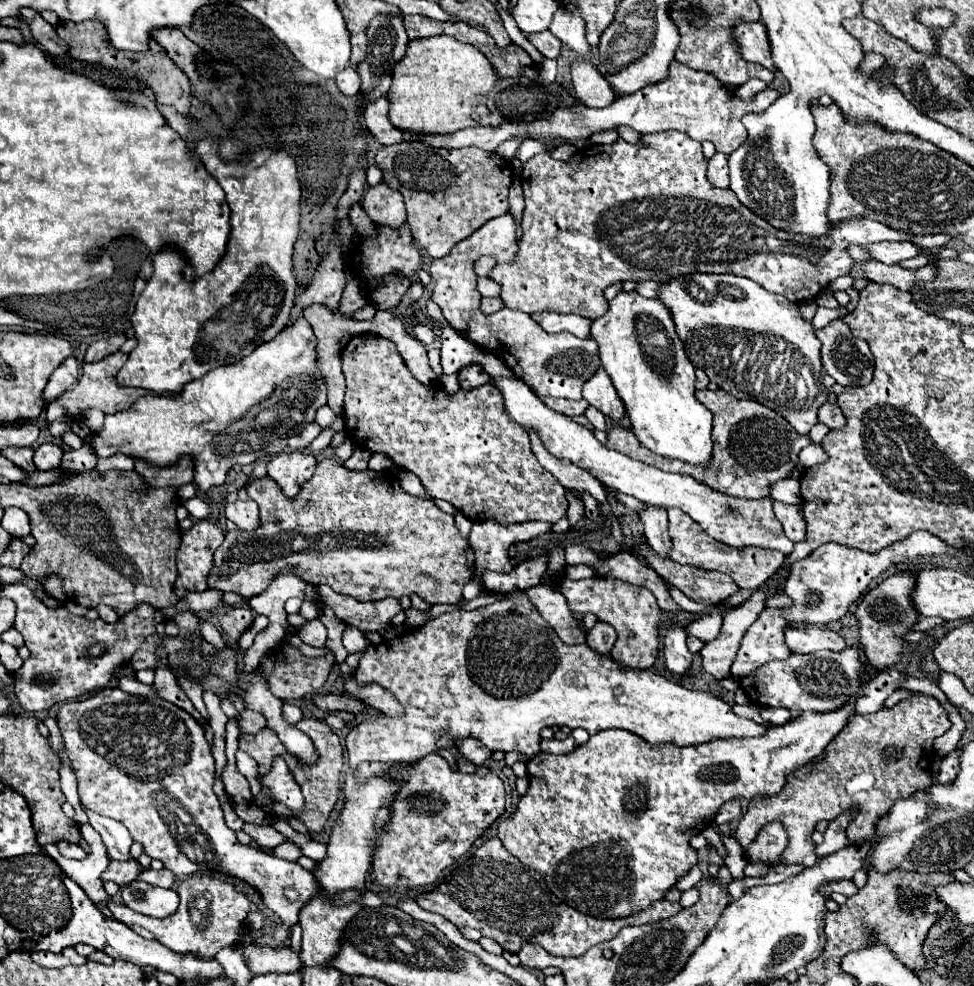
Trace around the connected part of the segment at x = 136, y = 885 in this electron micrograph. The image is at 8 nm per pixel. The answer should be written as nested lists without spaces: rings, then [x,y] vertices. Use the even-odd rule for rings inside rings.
[[[130,882],[122,888],[124,904],[152,918],[166,918],[178,908],[178,894],[172,888],[158,888],[146,882]]]

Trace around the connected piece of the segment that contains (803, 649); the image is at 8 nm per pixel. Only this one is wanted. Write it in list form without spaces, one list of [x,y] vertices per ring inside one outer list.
[[[802,626],[802,628],[786,628],[786,644],[796,654],[812,654],[818,650],[842,652],[846,650],[844,638],[836,632],[820,626]]]

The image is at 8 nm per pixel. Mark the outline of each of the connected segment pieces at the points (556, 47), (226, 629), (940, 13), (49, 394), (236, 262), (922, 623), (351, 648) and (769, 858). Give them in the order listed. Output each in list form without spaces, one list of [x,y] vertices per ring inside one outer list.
[[[550,30],[536,32],[536,34],[528,34],[526,38],[528,38],[528,40],[535,46],[536,50],[543,56],[546,56],[546,58],[560,58],[560,54],[562,54],[562,42],[560,42]]]
[[[232,608],[220,616],[220,628],[228,638],[238,640],[248,630],[252,620],[254,616],[250,608]]]
[[[920,8],[914,16],[920,24],[924,24],[932,34],[934,34],[934,40],[938,38],[938,34],[942,30],[946,30],[948,26],[954,24],[956,16],[954,12],[946,10],[946,8]]]
[[[70,356],[66,358],[56,370],[54,374],[50,376],[50,382],[44,390],[44,400],[46,402],[52,402],[56,400],[62,392],[66,392],[74,382],[78,380],[78,364],[76,364],[76,358]]]
[[[202,140],[196,148],[196,154],[198,158],[206,164],[206,168],[216,176],[218,184],[222,186],[222,190],[226,192],[228,196],[228,206],[231,210],[230,214],[230,236],[226,247],[226,252],[222,262],[206,276],[198,278],[196,282],[186,282],[182,278],[182,270],[186,266],[186,260],[182,258],[182,254],[174,248],[168,248],[168,250],[162,250],[160,254],[156,254],[154,258],[154,274],[152,278],[148,280],[146,288],[142,290],[140,294],[140,300],[136,304],[136,310],[130,318],[132,322],[132,328],[134,328],[134,334],[136,334],[136,348],[130,352],[128,360],[124,362],[124,366],[120,368],[116,380],[120,386],[136,386],[136,388],[144,388],[144,390],[150,390],[150,392],[170,392],[170,394],[176,394],[182,390],[184,384],[196,380],[196,378],[202,378],[204,374],[208,374],[212,368],[218,368],[222,364],[230,364],[230,362],[236,362],[236,360],[242,360],[244,356],[248,356],[258,344],[264,344],[266,340],[272,340],[290,320],[290,310],[294,306],[294,298],[296,298],[296,278],[294,278],[294,266],[292,266],[292,248],[294,248],[294,242],[296,242],[296,236],[298,236],[298,222],[300,222],[300,182],[298,182],[298,176],[296,176],[296,164],[292,160],[290,154],[282,152],[282,150],[276,150],[276,148],[266,148],[266,146],[260,146],[260,148],[254,148],[254,152],[250,152],[250,158],[248,162],[222,162],[220,156],[218,156],[218,148],[216,148],[216,142],[214,140]]]
[[[920,616],[918,624],[914,626],[914,630],[922,630],[922,632],[928,632],[928,630],[934,630],[938,626],[942,626],[944,620],[942,618],[926,618],[926,616]]]
[[[347,626],[342,635],[342,642],[348,653],[352,654],[358,650],[365,650],[370,646],[362,632],[353,626]]]
[[[774,820],[758,830],[754,842],[750,842],[744,848],[744,858],[748,862],[774,866],[782,860],[786,846],[788,846],[788,834],[786,834],[782,822]]]

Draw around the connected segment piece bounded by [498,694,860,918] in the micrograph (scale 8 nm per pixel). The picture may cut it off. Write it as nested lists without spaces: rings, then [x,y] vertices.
[[[854,694],[844,706],[840,706],[834,712],[804,712],[798,718],[792,718],[790,722],[786,722],[784,726],[772,726],[768,728],[766,736],[762,738],[750,738],[750,740],[714,740],[710,744],[698,744],[698,746],[686,746],[686,748],[674,748],[672,744],[648,744],[646,740],[642,740],[640,736],[626,732],[626,730],[602,730],[594,736],[590,736],[590,740],[586,744],[576,746],[572,752],[556,756],[556,754],[546,754],[540,752],[536,756],[532,756],[528,760],[528,792],[524,796],[520,796],[520,802],[514,810],[512,816],[500,820],[498,824],[498,838],[502,840],[502,844],[506,846],[506,850],[510,854],[514,854],[522,864],[526,864],[528,868],[534,868],[538,874],[544,876],[548,888],[564,902],[570,904],[572,908],[590,914],[590,916],[598,916],[598,918],[612,918],[612,916],[630,916],[642,908],[648,908],[654,900],[662,900],[664,892],[668,888],[674,888],[676,880],[680,876],[684,876],[690,866],[694,866],[696,860],[696,850],[690,848],[690,838],[694,834],[700,834],[704,828],[708,828],[714,820],[714,816],[718,814],[718,808],[732,800],[732,798],[746,798],[752,800],[754,796],[770,796],[774,792],[778,792],[778,788],[782,788],[782,784],[786,782],[786,776],[790,772],[794,772],[794,768],[810,762],[814,756],[818,756],[818,752],[822,752],[822,748],[826,748],[826,744],[848,724],[850,716],[854,714],[854,706],[856,700],[860,698],[860,694]]]

